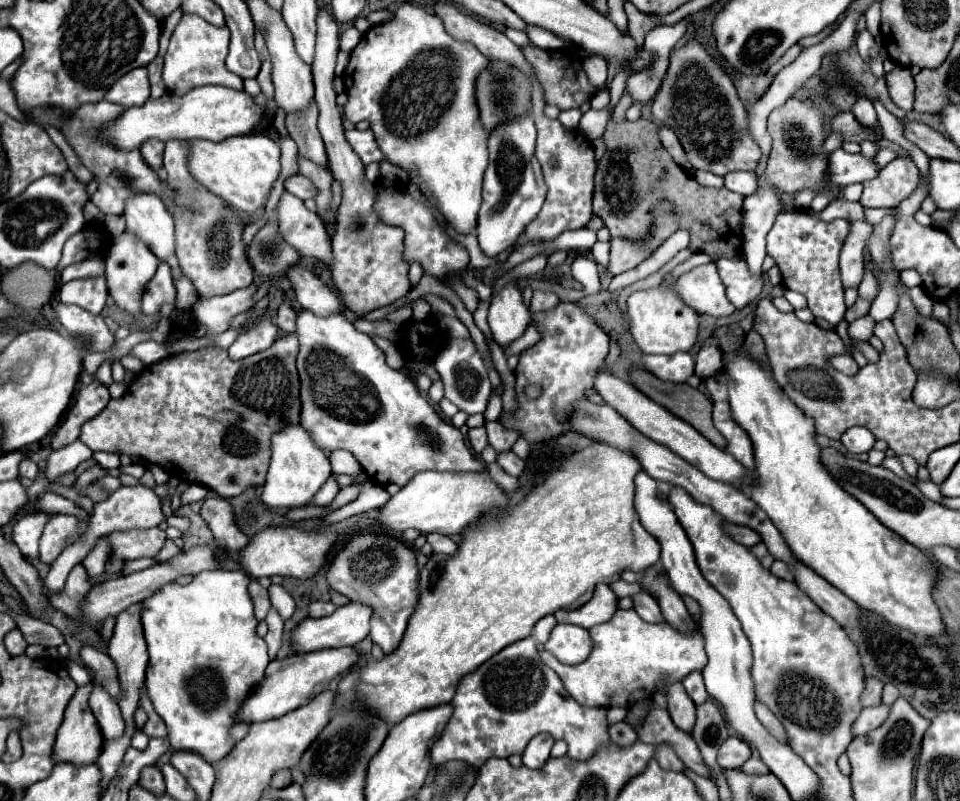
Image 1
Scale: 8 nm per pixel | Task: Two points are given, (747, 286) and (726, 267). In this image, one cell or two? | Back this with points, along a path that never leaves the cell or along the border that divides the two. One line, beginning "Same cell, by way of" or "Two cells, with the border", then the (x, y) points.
Same cell, by way of (745, 286)

